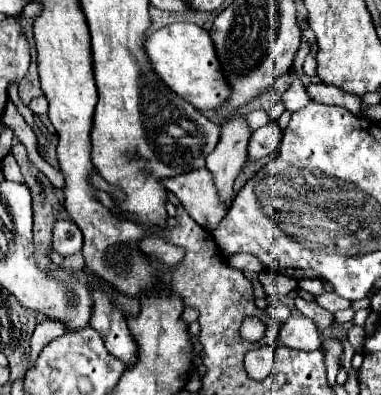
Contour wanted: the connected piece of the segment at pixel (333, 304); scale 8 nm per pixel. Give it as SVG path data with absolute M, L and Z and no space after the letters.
M337 293L319 295L319 297L315 297L315 301L317 301L321 307L325 307L327 311L331 311L331 313L341 311L341 309L349 309L349 307L351 307L351 303L349 303L347 299L341 299Z

